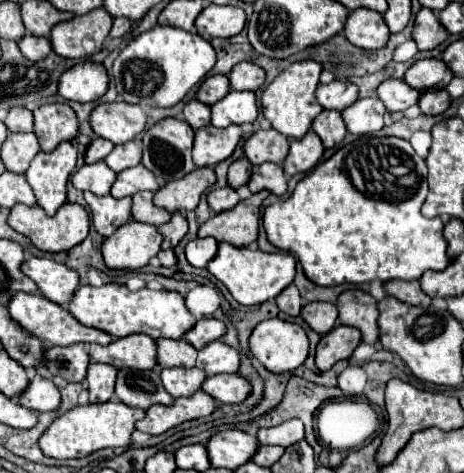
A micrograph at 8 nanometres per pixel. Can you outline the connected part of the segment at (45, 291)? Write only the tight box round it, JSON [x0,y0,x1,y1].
[20,257,78,305]

